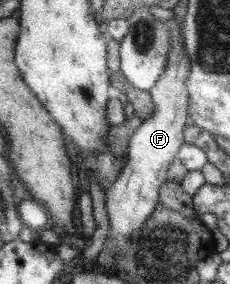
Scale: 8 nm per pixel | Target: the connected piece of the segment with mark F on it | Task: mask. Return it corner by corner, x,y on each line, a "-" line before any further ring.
174,18
166,22
171,35
172,47
167,53
167,66
159,82
149,91
152,94
155,110
152,117
143,120
142,127
130,140
126,151
126,162
120,168
118,181
107,192
107,207
103,210
106,219
112,223
112,239
116,239
116,251
128,245
130,236
144,225
149,215
155,212
160,203
160,185
168,181
168,170
177,159
185,144
184,130
191,124
191,93
188,80
192,73
192,60
187,50
185,23
181,26

